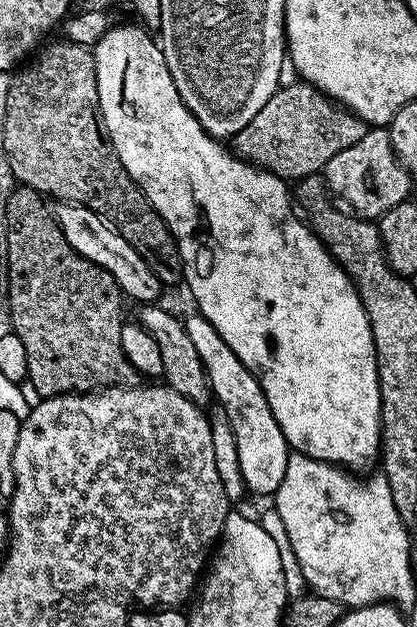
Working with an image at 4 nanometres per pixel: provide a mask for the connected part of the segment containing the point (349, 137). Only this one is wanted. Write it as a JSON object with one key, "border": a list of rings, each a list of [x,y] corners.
{"border":[[[297,81],[277,89],[274,97],[270,97],[270,101],[266,101],[266,105],[262,105],[260,112],[254,116],[254,121],[234,136],[234,151],[241,159],[247,159],[255,167],[274,173],[282,180],[299,181],[308,175],[321,174],[330,157],[342,153],[342,149],[350,149],[350,145],[358,145],[369,129],[369,124],[362,122],[353,111],[323,95],[314,85]]]}

